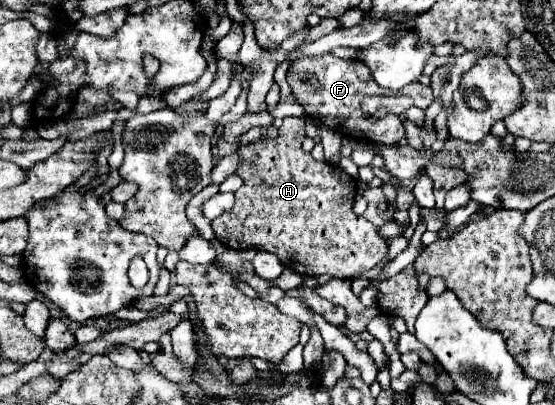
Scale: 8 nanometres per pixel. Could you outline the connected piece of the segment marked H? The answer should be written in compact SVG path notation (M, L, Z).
M287 116L283 118L283 124L279 128L279 134L277 138L263 138L259 142L253 142L253 144L245 144L239 148L239 168L237 168L237 176L243 180L243 186L235 192L235 206L221 214L219 218L213 220L213 230L215 230L215 236L219 242L223 242L227 248L231 250L247 250L247 248L259 248L259 250L267 250L271 254L275 254L285 268L301 274L301 276L321 276L321 274L329 274L329 276L337 276L337 278L353 278L353 276L361 276L365 272L369 272L377 262L381 262L381 258L387 254L387 244L381 240L381 236L377 234L375 226L365 220L363 216L355 216L351 206L353 206L353 200L355 200L355 194L357 194L357 180L351 178L349 174L345 174L339 166L333 166L329 162L319 162L315 160L311 154L303 152L301 148L301 142L303 142L303 136L305 136L305 120L303 118L293 118L293 116Z

